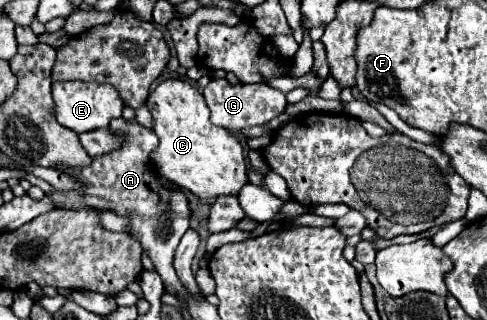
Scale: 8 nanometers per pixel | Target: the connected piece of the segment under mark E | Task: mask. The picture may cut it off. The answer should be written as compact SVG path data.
M54 81L52 99L54 99L56 121L74 133L86 133L106 127L112 119L120 117L124 109L122 99L112 85L94 83L94 81Z

